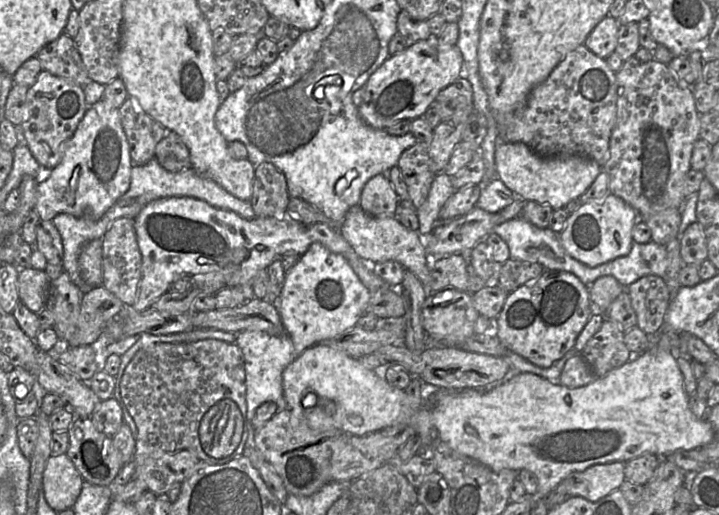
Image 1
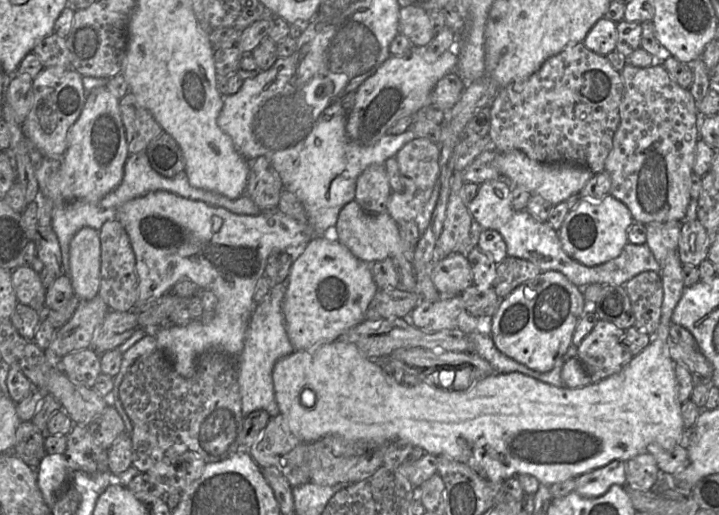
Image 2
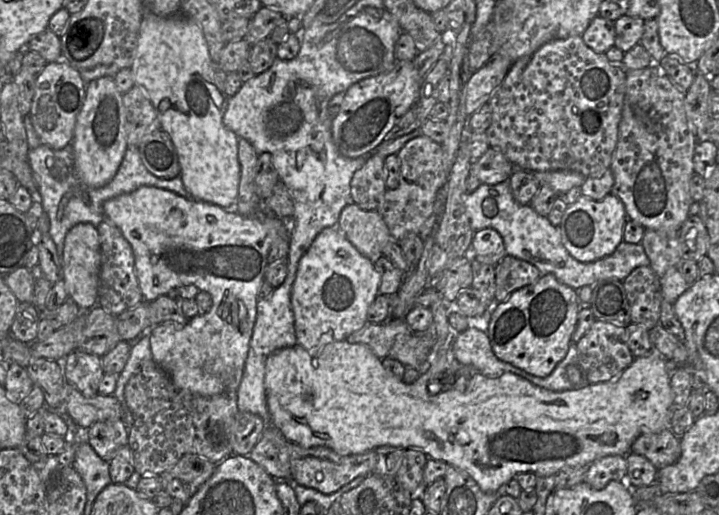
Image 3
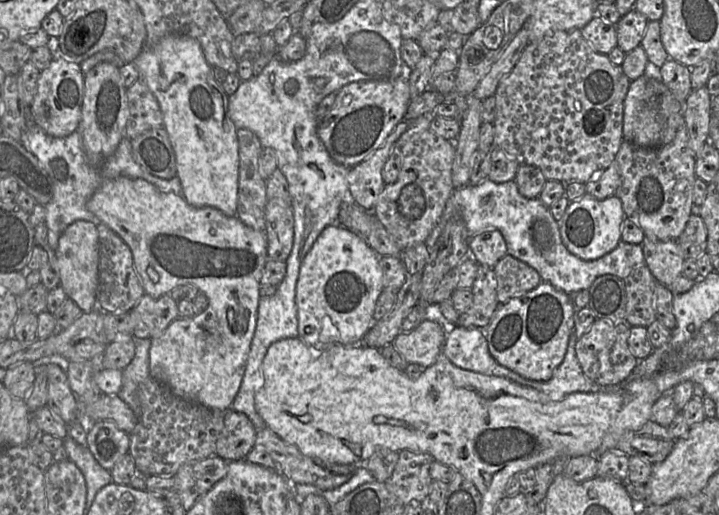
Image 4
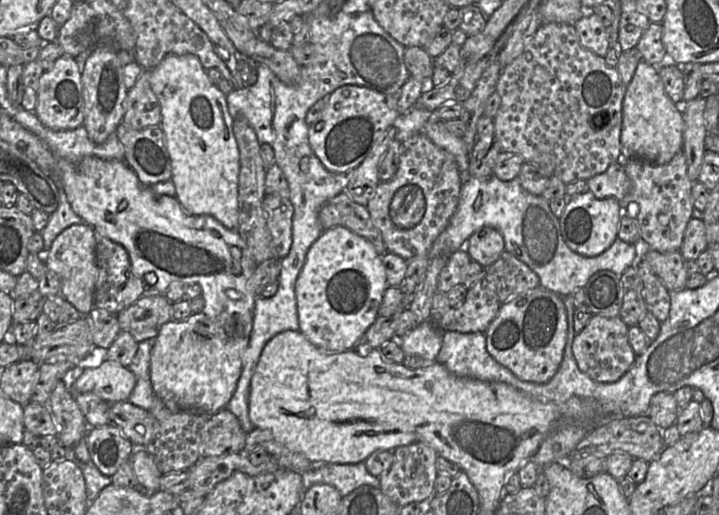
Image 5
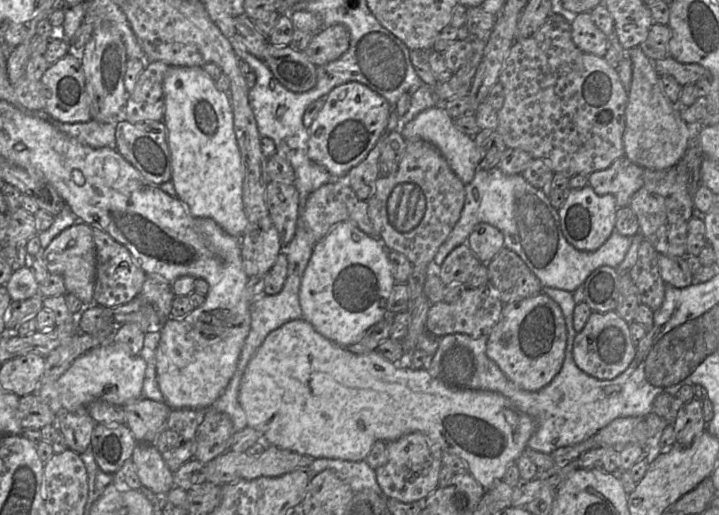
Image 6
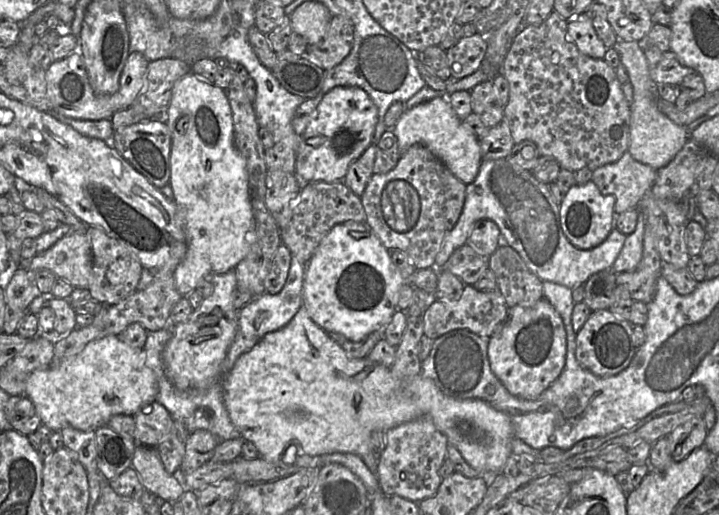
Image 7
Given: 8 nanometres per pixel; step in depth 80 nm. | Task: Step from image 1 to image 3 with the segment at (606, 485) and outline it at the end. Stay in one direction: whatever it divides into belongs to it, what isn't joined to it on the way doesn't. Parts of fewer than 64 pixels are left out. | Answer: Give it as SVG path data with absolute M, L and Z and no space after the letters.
M610 455L592 462L583 482L595 490L606 487L610 481L626 482L627 460L625 456Z

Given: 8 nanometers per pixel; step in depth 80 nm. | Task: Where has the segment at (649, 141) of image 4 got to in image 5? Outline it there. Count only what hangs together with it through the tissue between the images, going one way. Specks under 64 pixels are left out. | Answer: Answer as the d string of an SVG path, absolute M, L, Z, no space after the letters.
M641 59L623 99L621 155L623 159L641 159L663 165L683 151L685 123L681 103L674 103L667 95L659 68Z

